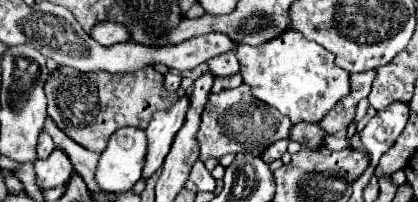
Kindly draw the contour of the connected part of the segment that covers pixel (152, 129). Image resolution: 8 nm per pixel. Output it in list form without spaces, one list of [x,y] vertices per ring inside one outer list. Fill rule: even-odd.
[[[189,95],[179,97],[179,101],[167,109],[167,111],[157,111],[147,127],[147,161],[143,169],[143,177],[151,177],[165,161],[165,155],[169,153],[169,147],[173,145],[173,135],[181,129],[185,123],[185,115],[189,111]]]

